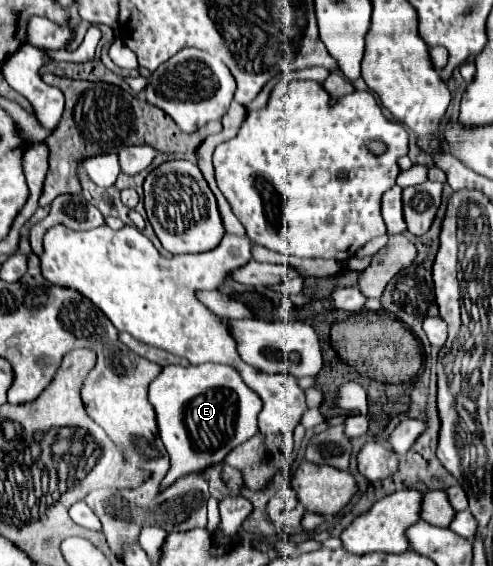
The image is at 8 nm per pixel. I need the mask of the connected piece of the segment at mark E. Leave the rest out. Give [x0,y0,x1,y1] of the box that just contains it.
[150,364,262,490]

